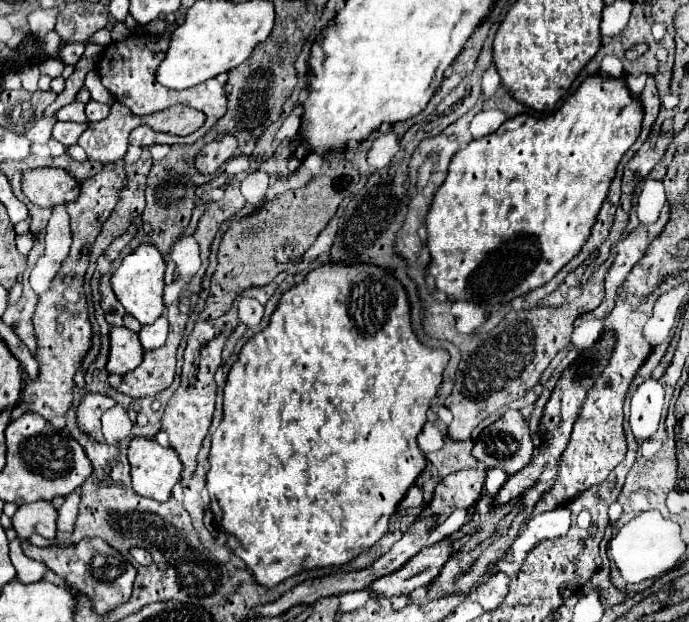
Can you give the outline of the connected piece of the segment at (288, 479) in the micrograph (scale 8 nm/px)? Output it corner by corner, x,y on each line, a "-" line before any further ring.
324,264
308,272
300,284
282,294
278,308
270,316
268,328
254,334
244,344
240,360
236,360
230,368
224,386
224,418
212,436
210,472
206,478
206,488
210,492
218,524
228,536
238,540
238,546
228,548
244,560
244,564
254,572
258,584
272,588
302,570
348,564
386,534
388,520
396,512
398,502
426,468
426,458
418,448
416,438
428,420
426,412
430,410
432,398
438,394
448,360
450,354
444,348
428,348
418,340
410,320
410,300
406,288
394,272
382,272
382,268
374,268
374,264
350,264
350,268
344,264

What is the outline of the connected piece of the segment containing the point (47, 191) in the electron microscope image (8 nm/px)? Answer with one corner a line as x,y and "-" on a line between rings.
36,168
22,176
22,190
36,206
54,208
76,200
80,194
80,182
62,168

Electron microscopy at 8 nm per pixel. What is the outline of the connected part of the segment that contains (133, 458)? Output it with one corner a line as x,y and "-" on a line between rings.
138,436
130,442
128,460
134,492
156,502
166,502
172,496
172,488
180,480
182,462
170,446
162,448
154,438

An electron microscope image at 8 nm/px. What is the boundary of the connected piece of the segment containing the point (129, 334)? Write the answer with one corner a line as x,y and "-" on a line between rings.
126,326
112,328
110,330
110,358
106,364
106,370
110,374
128,374
134,370
144,356
144,348
138,340
138,334
128,330

